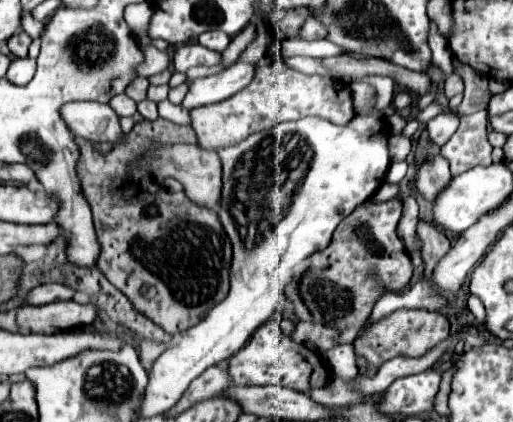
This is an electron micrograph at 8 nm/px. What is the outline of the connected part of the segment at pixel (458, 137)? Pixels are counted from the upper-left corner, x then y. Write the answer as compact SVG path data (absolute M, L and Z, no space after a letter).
M482 110L460 118L458 130L442 146L442 156L450 162L450 170L454 176L474 166L492 164L492 144L488 142L488 132L478 130L478 122L488 122L486 116L486 110Z

